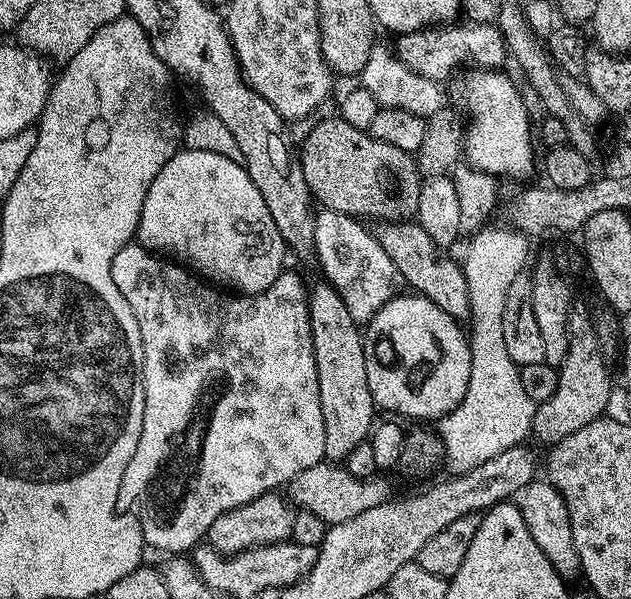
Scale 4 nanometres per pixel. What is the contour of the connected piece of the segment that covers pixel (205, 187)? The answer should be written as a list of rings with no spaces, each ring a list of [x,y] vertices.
[[[185,148],[179,149],[172,160],[156,172],[156,180],[152,180],[148,196],[144,196],[136,242],[159,256],[173,256],[191,271],[214,274],[215,283],[223,282],[218,284],[242,296],[263,294],[283,274],[282,261],[288,258],[280,232],[276,232],[276,220],[272,220],[272,215],[268,213],[264,196],[260,196],[260,188],[252,184],[245,165],[216,152]]]

